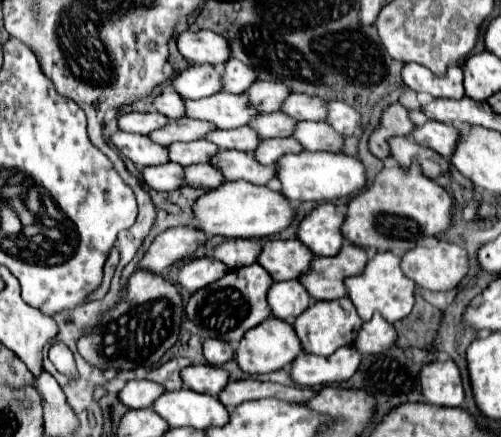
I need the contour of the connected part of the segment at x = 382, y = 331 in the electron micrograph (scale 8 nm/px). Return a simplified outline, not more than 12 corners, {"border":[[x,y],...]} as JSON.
{"border":[[382,316],[360,328],[354,346],[378,354],[396,342],[396,328]]}

